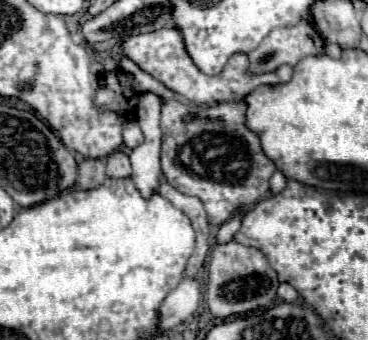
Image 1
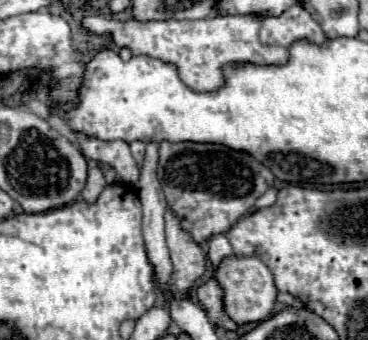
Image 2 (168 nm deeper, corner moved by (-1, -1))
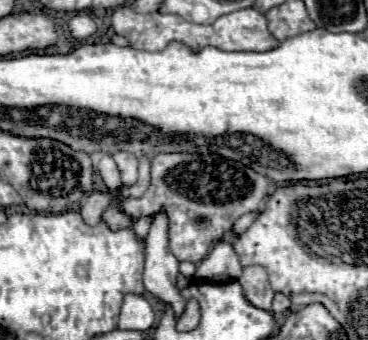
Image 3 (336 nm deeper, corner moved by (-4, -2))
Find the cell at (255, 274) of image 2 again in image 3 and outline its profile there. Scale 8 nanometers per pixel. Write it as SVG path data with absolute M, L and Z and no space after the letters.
M247 266L243 268L243 274L239 276L239 284L243 286L245 298L263 310L271 310L271 300L273 300L273 290L267 278L267 272L263 266Z

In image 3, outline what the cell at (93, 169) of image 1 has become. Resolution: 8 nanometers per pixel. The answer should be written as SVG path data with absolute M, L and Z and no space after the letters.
M91 192L83 198L81 202L81 216L85 220L85 224L95 226L97 222L101 222L101 214L103 210L109 206L109 196L107 192Z

